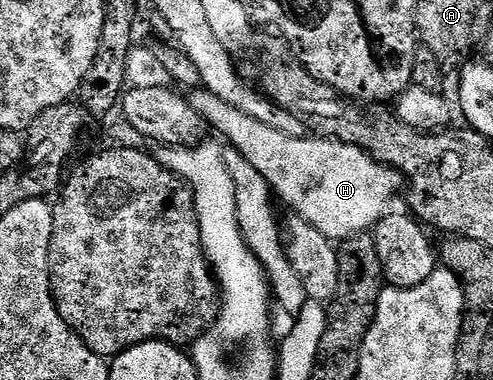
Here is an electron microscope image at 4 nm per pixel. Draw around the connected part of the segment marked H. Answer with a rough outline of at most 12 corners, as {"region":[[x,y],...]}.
{"region":[[190,92],[208,128],[332,241],[370,232],[401,176],[339,139]]}

